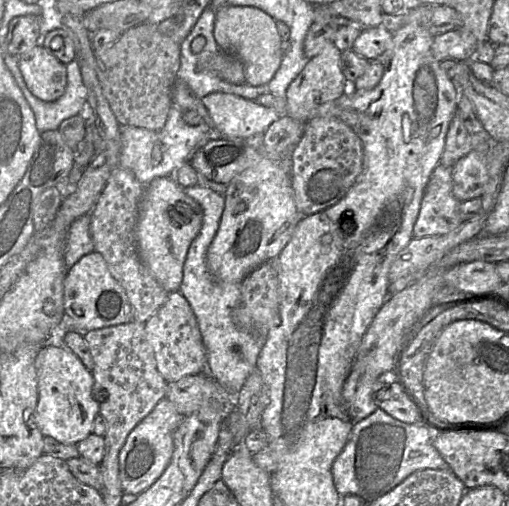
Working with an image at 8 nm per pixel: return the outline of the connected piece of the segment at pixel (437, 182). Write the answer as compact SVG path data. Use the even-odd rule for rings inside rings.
M439 163L426 185L413 237L443 235L454 230L463 222L459 204L452 192L452 167Z

